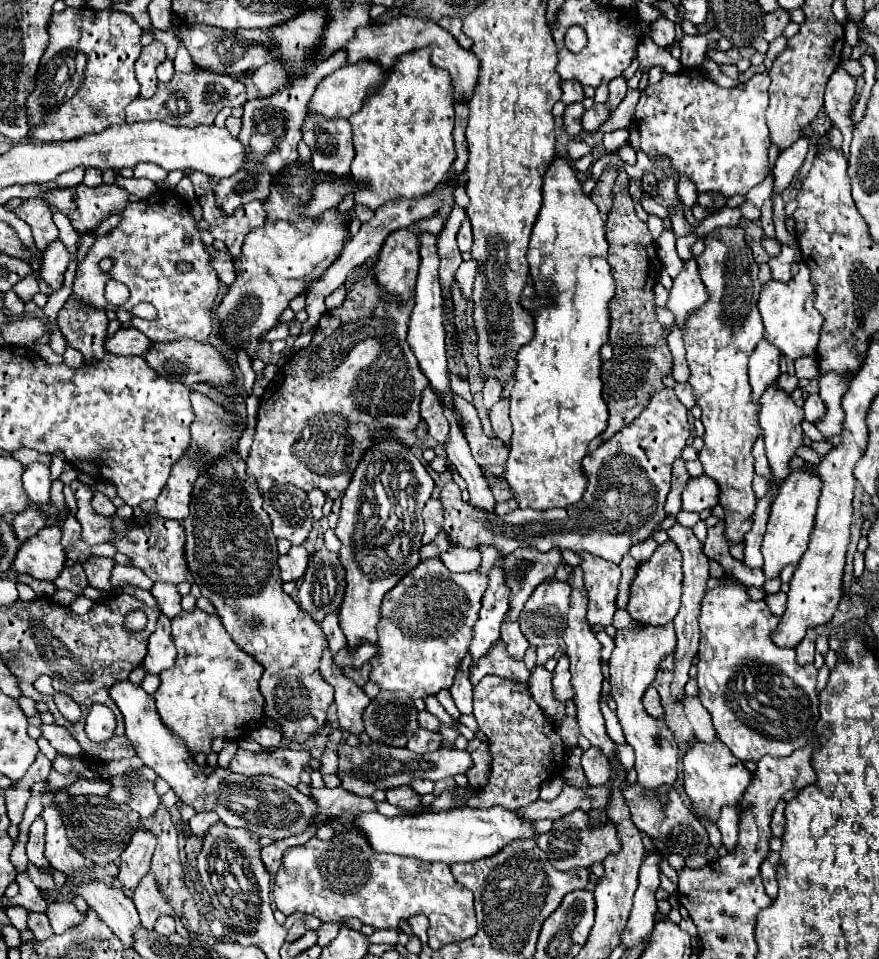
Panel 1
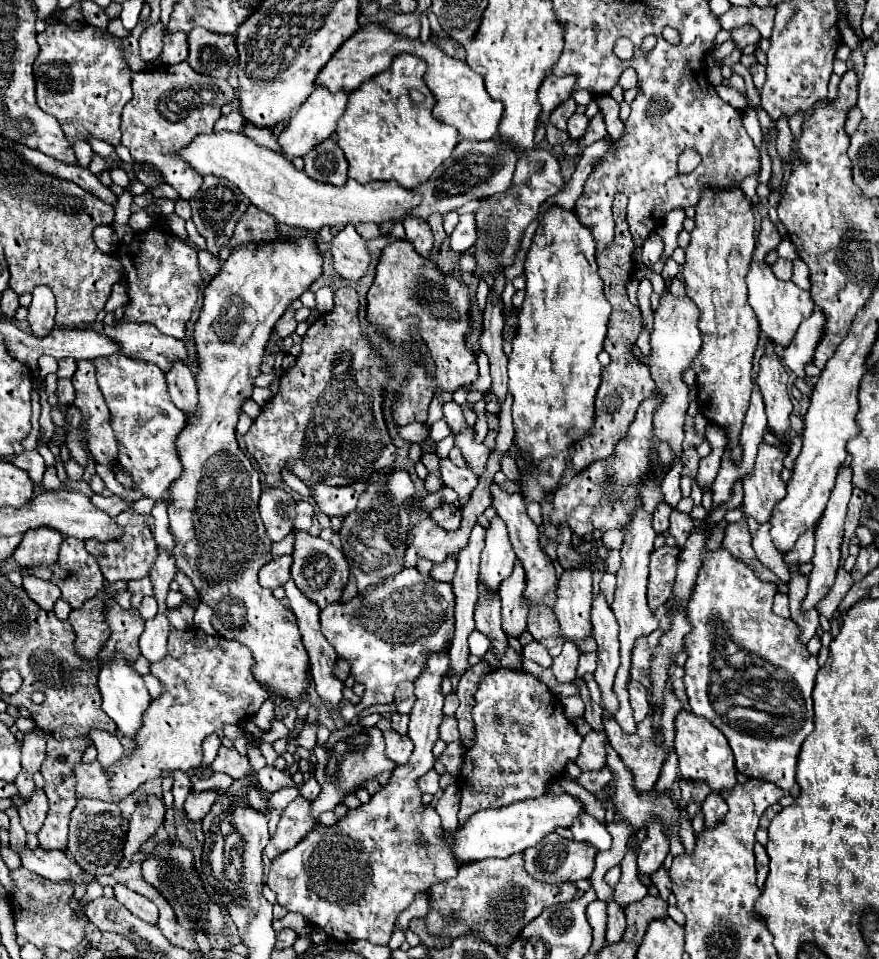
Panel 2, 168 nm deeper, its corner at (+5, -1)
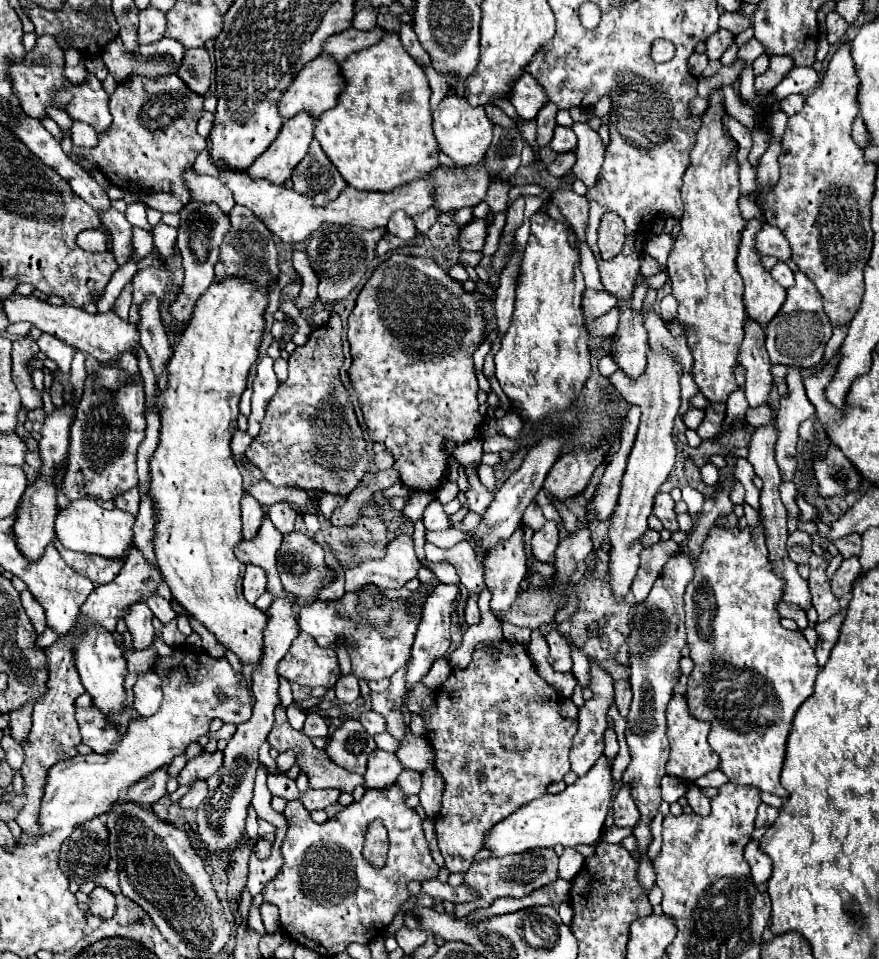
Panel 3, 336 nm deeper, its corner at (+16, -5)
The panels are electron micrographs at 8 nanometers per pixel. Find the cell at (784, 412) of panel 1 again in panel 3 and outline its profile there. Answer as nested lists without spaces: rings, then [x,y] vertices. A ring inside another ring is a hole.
[[[746,320],[744,324],[744,342],[740,346],[740,364],[746,368],[746,398],[752,408],[770,404],[772,390],[772,362],[764,348],[764,330],[760,324]]]

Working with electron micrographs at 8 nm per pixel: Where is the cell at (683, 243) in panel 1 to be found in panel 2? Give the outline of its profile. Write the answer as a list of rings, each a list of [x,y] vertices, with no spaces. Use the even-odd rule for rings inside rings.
[[[669,258],[669,260],[665,262],[665,266],[663,266],[663,270],[661,270],[661,276],[663,276],[663,280],[665,280],[665,290],[663,290],[663,294],[665,294],[665,292],[669,292],[671,280],[679,274],[679,270],[681,270],[681,266],[679,266],[673,258]]]

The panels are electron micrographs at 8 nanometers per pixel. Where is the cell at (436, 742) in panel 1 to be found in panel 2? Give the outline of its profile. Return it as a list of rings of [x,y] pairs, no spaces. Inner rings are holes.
[[[381,718],[381,720],[377,722],[377,726],[379,726],[379,730],[381,730],[383,736],[385,736],[385,754],[387,754],[387,758],[389,758],[393,764],[397,764],[397,766],[407,764],[409,758],[411,758],[411,754],[413,754],[413,744],[411,744],[411,740],[409,740],[407,736],[397,734],[397,732],[391,728],[391,722],[389,722],[387,718]]]

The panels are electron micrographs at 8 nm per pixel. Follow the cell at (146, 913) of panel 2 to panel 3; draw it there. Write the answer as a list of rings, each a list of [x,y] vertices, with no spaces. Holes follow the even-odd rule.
[[[96,886],[90,892],[90,910],[92,910],[92,914],[98,914],[104,920],[110,920],[116,912],[116,900],[114,900],[112,892],[108,892],[102,886]]]

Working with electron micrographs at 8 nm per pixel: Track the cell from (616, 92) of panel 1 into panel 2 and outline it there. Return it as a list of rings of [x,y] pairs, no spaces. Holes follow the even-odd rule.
[[[597,114],[597,116],[589,122],[589,128],[587,128],[585,136],[579,140],[579,146],[581,146],[581,148],[587,148],[587,146],[591,146],[593,142],[603,140],[605,136],[607,136],[607,130],[605,130],[603,118],[601,118],[601,114]]]

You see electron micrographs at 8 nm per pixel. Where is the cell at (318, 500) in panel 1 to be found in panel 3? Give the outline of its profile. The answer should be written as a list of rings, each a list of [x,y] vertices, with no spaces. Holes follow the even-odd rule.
[[[278,502],[278,504],[272,504],[268,508],[268,518],[274,522],[274,526],[282,532],[282,534],[288,534],[294,530],[294,524],[296,524],[296,512],[290,508],[290,504],[286,502]]]

